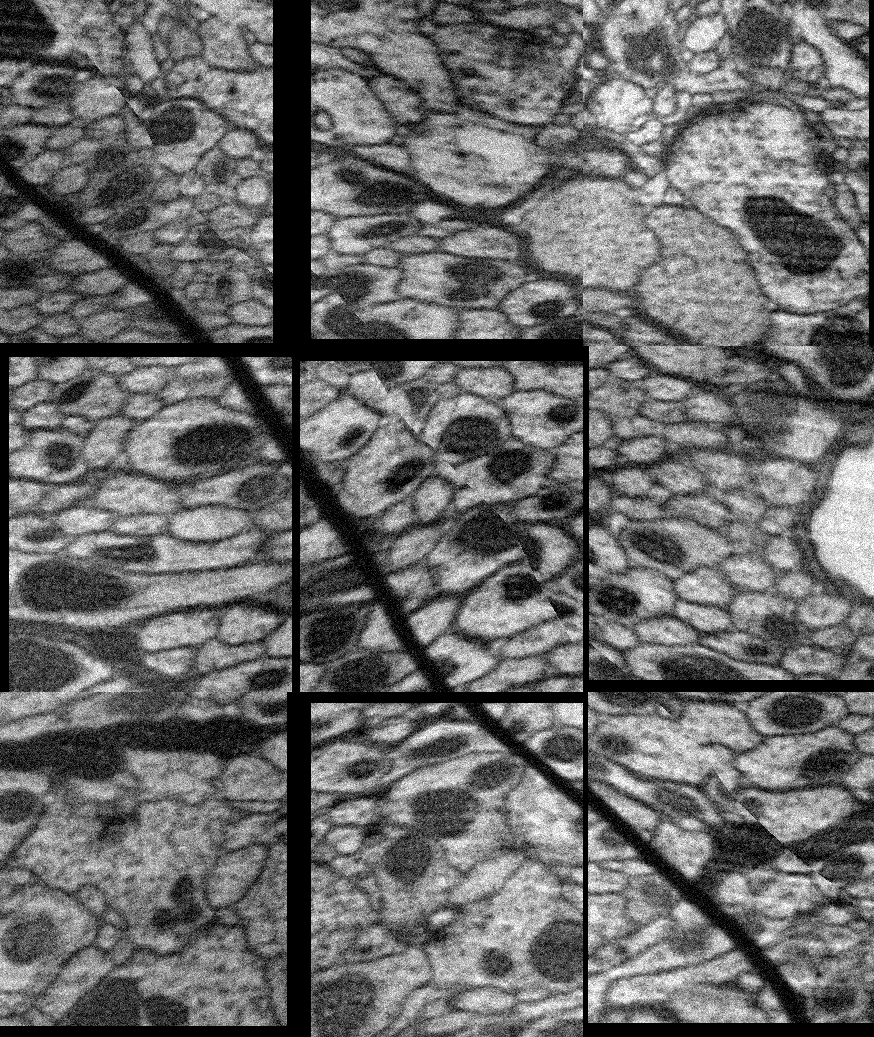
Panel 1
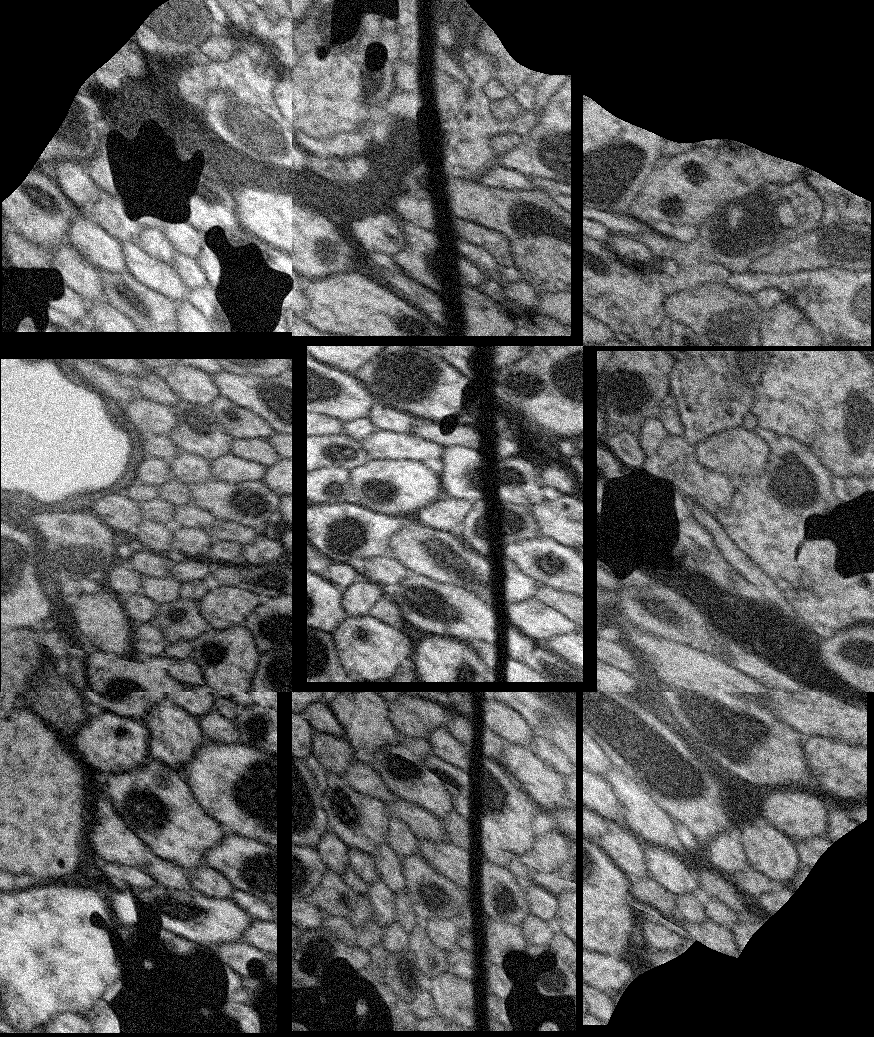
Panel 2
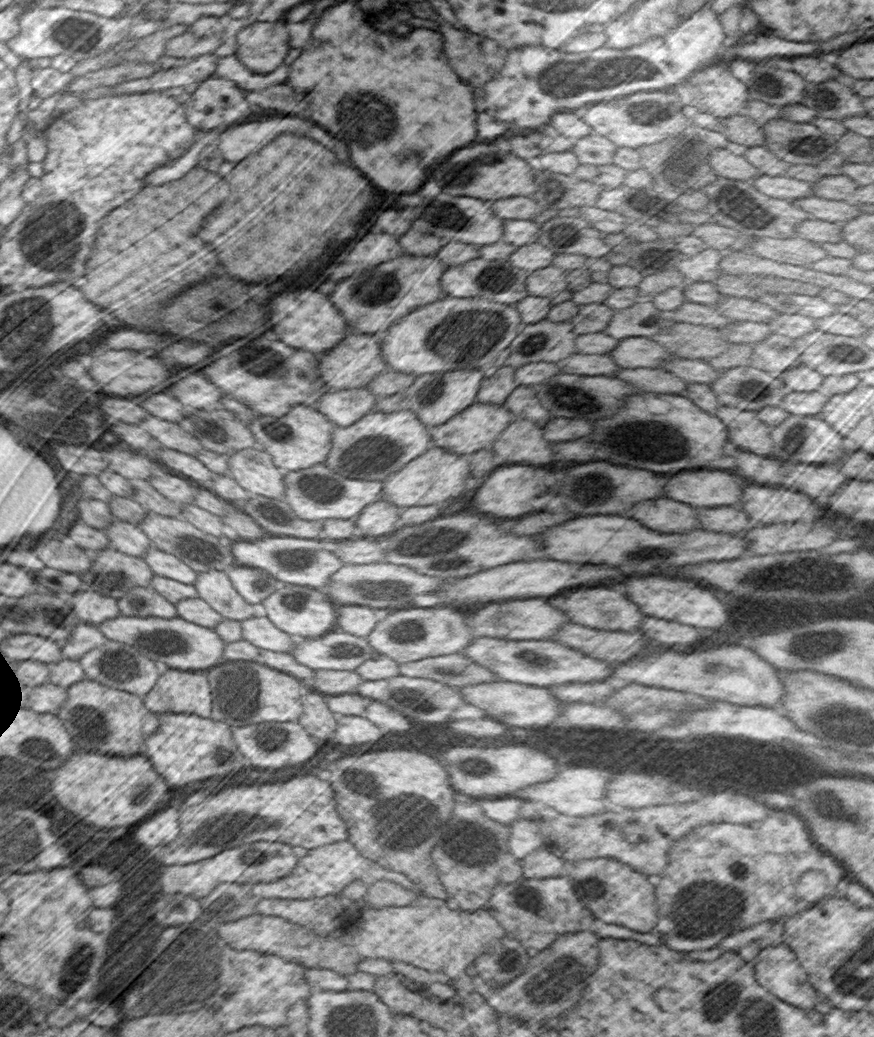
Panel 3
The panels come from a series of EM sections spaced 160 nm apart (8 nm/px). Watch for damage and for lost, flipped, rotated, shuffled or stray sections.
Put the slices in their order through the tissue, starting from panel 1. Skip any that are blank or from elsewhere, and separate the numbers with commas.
1, 2, 3

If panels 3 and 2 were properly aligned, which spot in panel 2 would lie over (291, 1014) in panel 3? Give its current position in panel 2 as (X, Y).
(513, 143)

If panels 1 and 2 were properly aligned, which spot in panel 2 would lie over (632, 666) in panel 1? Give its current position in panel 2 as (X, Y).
(392, 410)

